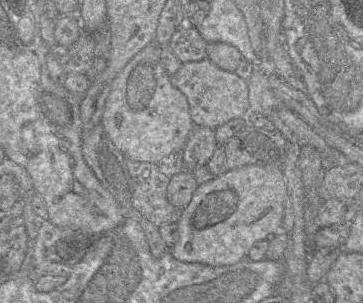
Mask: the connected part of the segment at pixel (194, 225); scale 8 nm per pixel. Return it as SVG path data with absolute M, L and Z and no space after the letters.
M246 165L226 171L195 190L178 221L178 240L168 249L182 262L209 266L233 265L247 257L252 246L282 229L287 186L282 169Z

